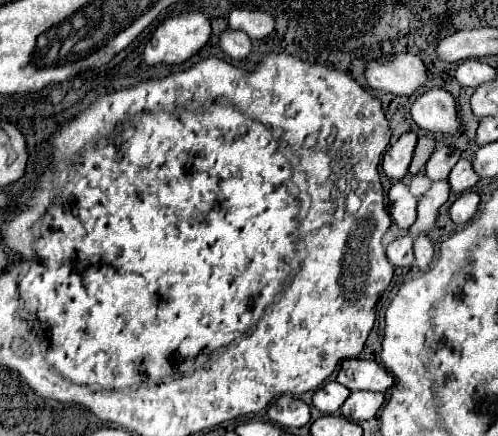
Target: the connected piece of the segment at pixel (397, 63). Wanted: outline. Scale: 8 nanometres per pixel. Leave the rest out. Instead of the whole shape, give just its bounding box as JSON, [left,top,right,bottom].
[365,52,427,96]

